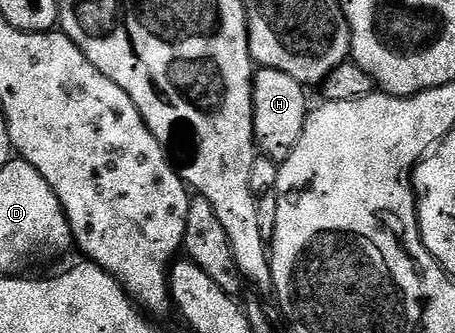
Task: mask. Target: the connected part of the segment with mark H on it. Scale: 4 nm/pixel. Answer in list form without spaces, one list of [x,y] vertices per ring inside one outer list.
[[[266,66],[253,71],[253,137],[258,151],[280,164],[303,136],[305,121],[311,109],[306,87],[295,76]]]

